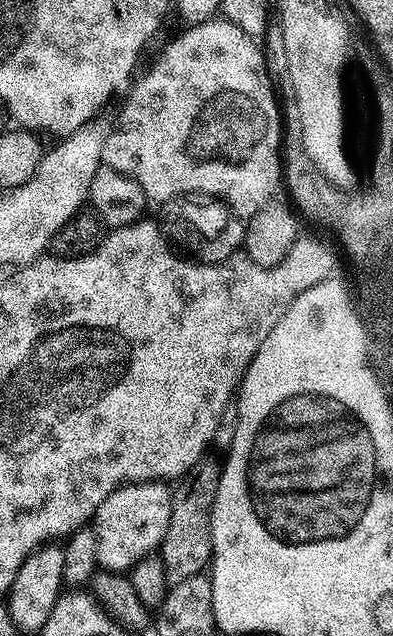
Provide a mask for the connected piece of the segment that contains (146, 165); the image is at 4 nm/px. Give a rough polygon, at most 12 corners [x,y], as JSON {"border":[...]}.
{"border":[[214,16],[128,91],[101,161],[248,220],[283,186],[258,39]]}

